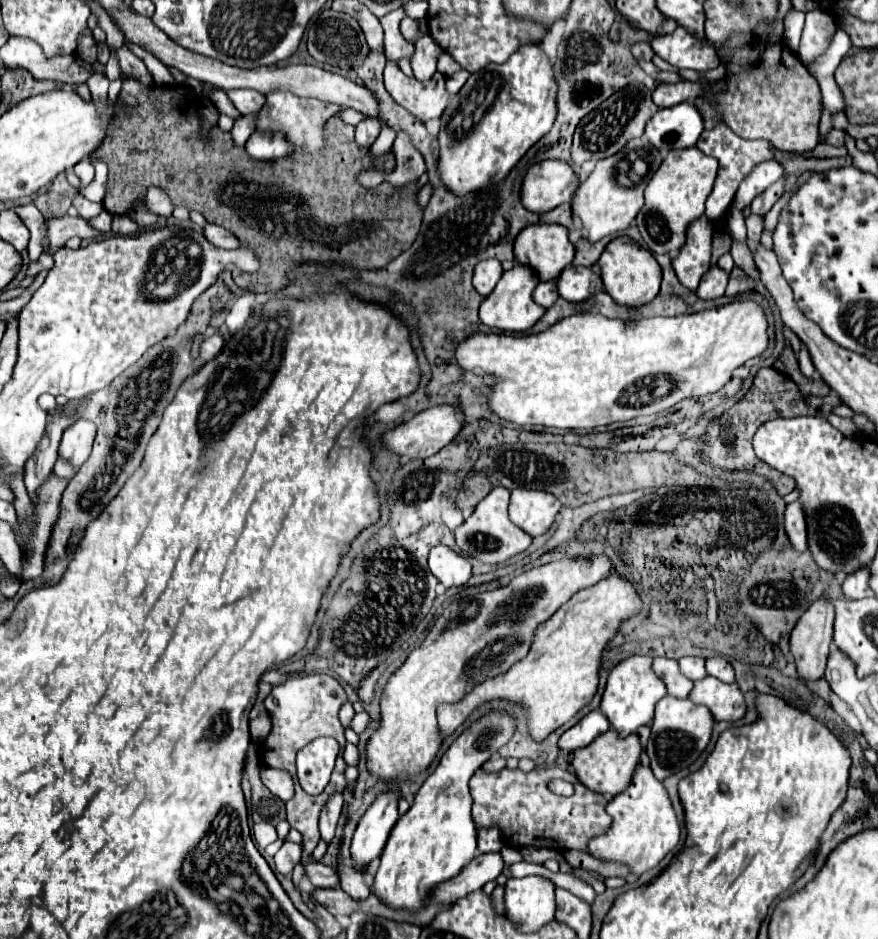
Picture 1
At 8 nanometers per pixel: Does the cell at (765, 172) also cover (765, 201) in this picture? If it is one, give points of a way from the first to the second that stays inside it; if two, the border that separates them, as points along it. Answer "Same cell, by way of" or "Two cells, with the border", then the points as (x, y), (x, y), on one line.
Two cells, with the border (750, 207), (752, 201), (758, 195), (764, 193), (769, 186), (772, 186), (776, 181), (785, 176)

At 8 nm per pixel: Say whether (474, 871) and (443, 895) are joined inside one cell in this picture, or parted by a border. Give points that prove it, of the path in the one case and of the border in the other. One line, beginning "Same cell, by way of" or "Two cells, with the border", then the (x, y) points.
Same cell, by way of (461, 886)

